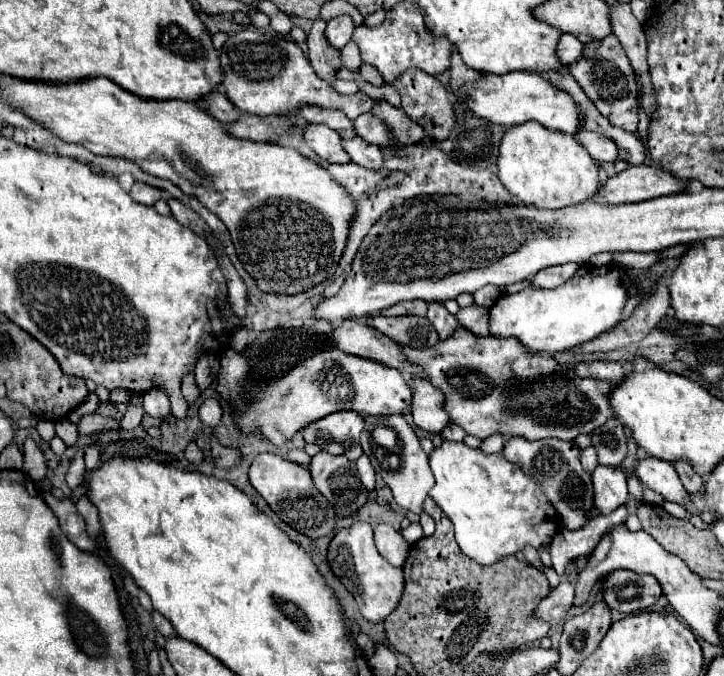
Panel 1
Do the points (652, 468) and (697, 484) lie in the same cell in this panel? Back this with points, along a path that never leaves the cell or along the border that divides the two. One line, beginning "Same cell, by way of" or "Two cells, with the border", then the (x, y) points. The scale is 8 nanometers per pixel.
Two cells, with the border (673, 464), (685, 489), (691, 492)

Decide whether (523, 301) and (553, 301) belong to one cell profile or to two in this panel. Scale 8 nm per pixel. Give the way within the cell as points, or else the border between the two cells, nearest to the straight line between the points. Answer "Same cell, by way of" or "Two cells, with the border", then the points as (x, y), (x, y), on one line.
Same cell, by way of (532, 300)

